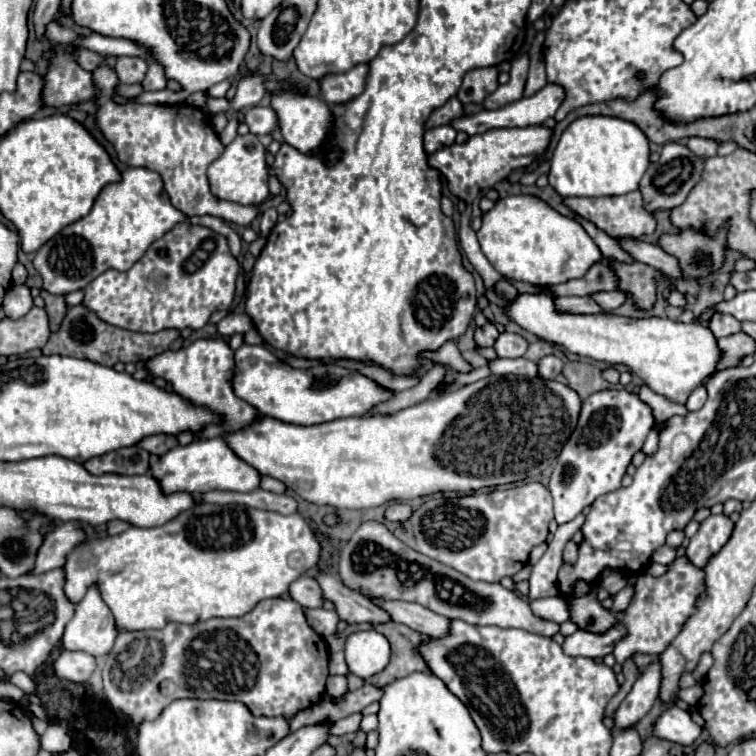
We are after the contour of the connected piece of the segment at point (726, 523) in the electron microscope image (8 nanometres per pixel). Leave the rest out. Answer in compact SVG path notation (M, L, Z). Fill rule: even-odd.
M711 515L705 519L699 527L699 531L691 537L691 543L687 547L687 557L693 565L705 567L707 561L721 551L721 547L729 541L733 533L733 521L725 515Z

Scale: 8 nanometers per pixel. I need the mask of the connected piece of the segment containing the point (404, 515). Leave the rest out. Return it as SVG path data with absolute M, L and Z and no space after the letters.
M393 503L385 511L385 517L389 521L407 521L411 515L413 515L413 509L407 503Z

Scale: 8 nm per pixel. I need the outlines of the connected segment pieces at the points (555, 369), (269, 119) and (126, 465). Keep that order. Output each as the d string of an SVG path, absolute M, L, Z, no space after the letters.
M547 355L547 357L543 357L537 363L537 369L539 369L539 377L541 379L555 379L561 373L561 367L563 367L563 363L555 355Z
M253 107L245 113L243 123L249 125L251 133L255 135L265 135L277 129L277 115L271 107Z
M139 447L115 449L101 457L91 457L83 467L93 475L119 473L119 475L143 475L149 471L149 453Z

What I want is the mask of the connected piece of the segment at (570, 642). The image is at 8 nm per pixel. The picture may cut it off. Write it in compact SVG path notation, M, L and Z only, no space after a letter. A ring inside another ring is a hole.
M615 625L605 635L595 635L589 631L575 631L573 635L565 637L561 649L569 657L605 657L613 653L615 643L625 635L625 629L621 625Z

